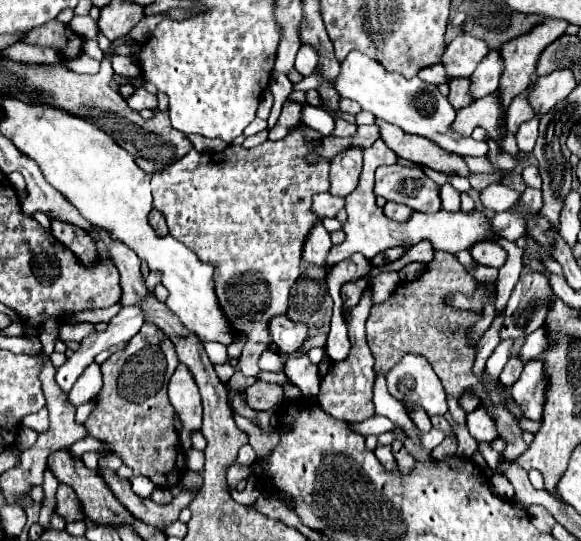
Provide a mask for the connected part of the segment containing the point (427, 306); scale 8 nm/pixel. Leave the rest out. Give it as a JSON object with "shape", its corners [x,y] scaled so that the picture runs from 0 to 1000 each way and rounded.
{"shape":[[[750,464],[747,482],[733,490],[733,505],[723,516],[706,519],[706,523],[688,523],[668,556],[640,567],[637,586],[630,593],[630,627],[647,667],[644,686],[664,693],[668,678],[682,675],[692,656],[730,652],[730,660],[740,667],[747,689],[757,697],[764,719],[775,730],[795,734],[802,719],[812,719],[830,738],[830,749],[847,763],[847,771],[857,782],[861,808],[874,819],[867,841],[874,848],[892,848],[909,830],[909,823],[898,815],[898,800],[888,797],[888,774],[867,752],[864,734],[854,723],[854,712],[840,704],[836,689],[830,693],[836,723],[830,719],[830,708],[812,689],[819,645],[802,634],[802,616],[809,601],[816,601],[826,586],[819,586],[809,575],[785,575],[764,560],[764,549],[771,542],[809,545],[816,534],[819,534],[819,519],[799,497],[799,490],[792,490],[778,468]]]}

